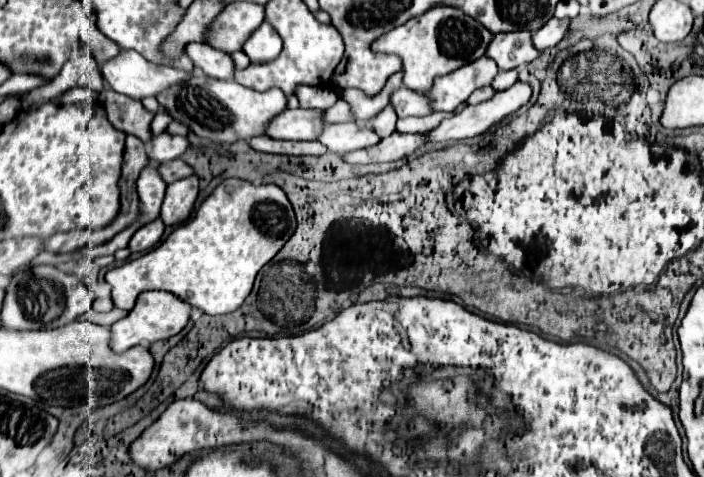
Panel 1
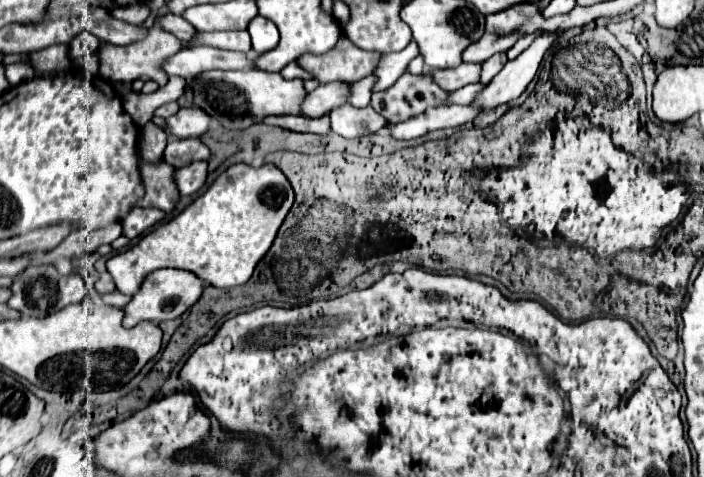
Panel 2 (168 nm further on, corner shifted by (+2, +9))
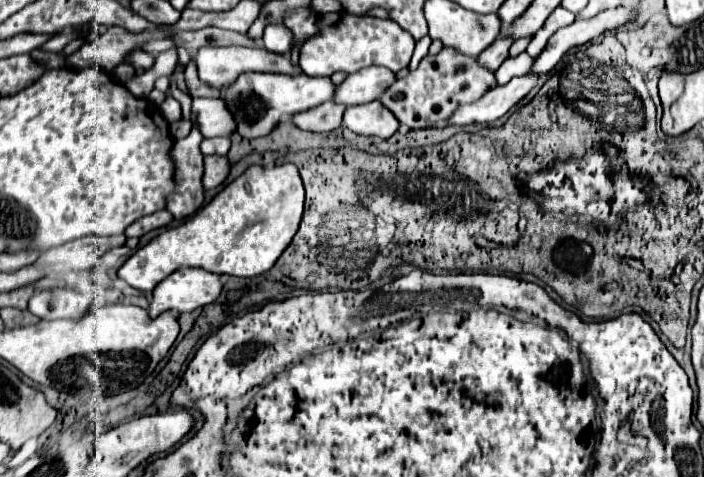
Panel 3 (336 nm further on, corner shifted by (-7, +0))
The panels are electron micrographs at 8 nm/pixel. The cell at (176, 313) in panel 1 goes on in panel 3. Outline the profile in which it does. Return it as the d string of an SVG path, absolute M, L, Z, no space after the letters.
M199 267L177 269L155 287L149 315L157 317L167 309L187 313L197 307L205 307L219 297L221 287L221 277L211 271L201 271Z

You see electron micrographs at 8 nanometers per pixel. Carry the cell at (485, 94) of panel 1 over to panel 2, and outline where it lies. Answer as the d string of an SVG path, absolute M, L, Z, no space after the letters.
M494 54L488 62L482 64L482 74L480 74L480 80L478 80L478 82L486 86L486 84L502 70L502 66L506 64L506 60L508 60L508 58L506 58L504 54Z

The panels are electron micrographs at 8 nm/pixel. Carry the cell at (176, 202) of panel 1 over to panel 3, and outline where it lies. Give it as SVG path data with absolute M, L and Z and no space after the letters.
M207 155L205 157L205 175L203 175L203 185L205 189L213 189L221 185L227 175L229 175L229 159L225 155Z

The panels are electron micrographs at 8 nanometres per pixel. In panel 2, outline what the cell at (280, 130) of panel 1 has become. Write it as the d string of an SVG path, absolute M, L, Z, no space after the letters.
M344 82L320 84L300 104L300 116L306 116L306 118L328 116L332 108L346 104L348 94L350 94L350 84L344 84Z

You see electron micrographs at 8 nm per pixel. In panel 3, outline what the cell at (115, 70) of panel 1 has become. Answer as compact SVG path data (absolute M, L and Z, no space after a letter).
M203 47L195 55L199 79L215 89L229 87L229 83L235 83L241 73L247 71L261 71L261 73L285 73L285 75L297 75L301 69L299 65L293 65L287 55L275 55L273 51L265 51L263 47Z

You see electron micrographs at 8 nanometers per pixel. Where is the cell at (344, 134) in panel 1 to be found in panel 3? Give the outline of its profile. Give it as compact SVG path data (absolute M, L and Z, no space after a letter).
M381 101L347 107L343 125L359 135L375 135L383 139L389 139L399 129L399 121Z

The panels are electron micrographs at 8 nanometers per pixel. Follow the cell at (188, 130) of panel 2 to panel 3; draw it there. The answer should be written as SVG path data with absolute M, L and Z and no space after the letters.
M195 97L193 99L193 111L195 111L195 125L205 137L221 137L231 135L237 125L233 123L233 115L229 115L229 109L225 107L225 99L217 97Z

